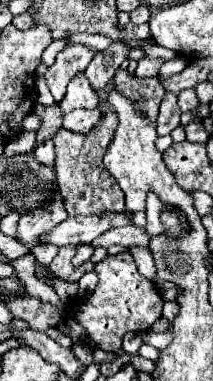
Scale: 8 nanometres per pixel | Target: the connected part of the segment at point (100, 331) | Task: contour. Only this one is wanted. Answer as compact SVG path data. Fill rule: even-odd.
M129 251L121 255L107 255L95 265L95 273L99 275L95 293L85 301L75 303L69 311L69 317L73 315L75 321L87 329L89 339L93 339L103 351L119 351L125 333L145 333L161 317L163 299L153 281L147 281L143 275L139 275Z

